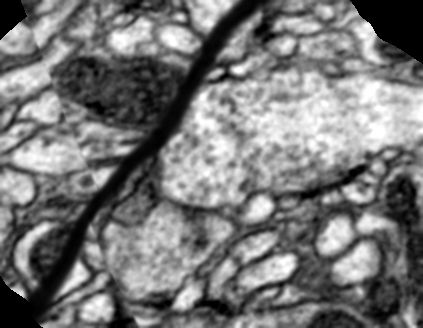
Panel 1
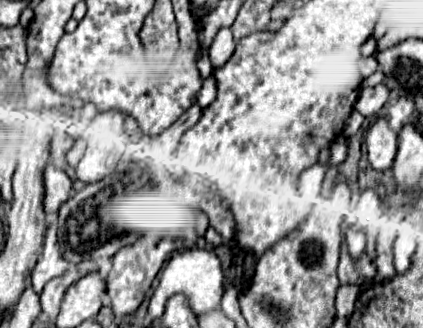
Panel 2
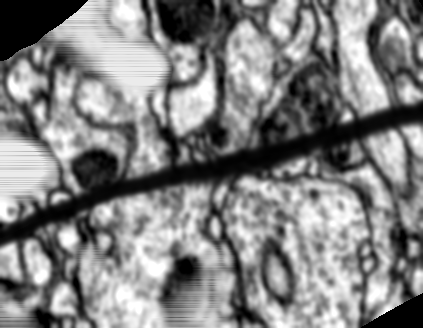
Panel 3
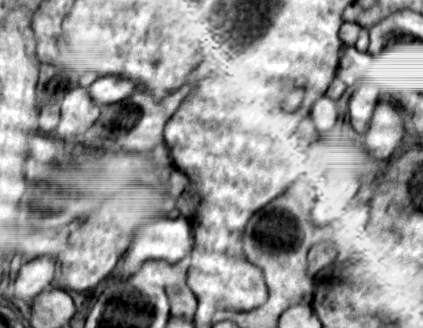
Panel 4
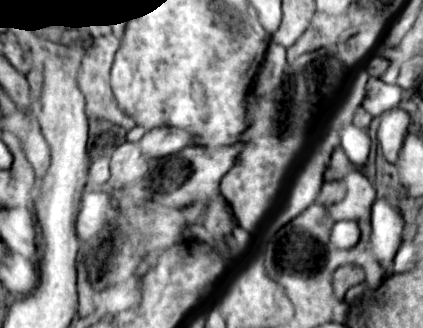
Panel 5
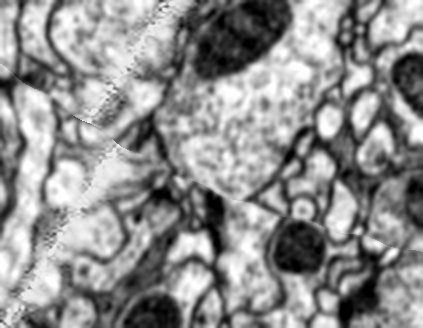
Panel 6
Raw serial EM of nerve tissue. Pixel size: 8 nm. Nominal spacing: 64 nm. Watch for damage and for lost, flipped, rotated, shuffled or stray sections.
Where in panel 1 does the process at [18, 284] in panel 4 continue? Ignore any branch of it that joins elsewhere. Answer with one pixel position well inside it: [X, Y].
[53, 154]

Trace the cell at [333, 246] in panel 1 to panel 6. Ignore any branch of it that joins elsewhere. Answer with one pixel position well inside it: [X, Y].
[367, 106]

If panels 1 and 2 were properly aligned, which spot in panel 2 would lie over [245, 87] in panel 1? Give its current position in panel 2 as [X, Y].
[224, 103]

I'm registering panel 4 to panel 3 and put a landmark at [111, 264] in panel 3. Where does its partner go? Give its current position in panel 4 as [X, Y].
[297, 76]

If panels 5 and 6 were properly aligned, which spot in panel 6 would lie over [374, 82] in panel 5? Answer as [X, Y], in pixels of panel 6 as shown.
[350, 62]

